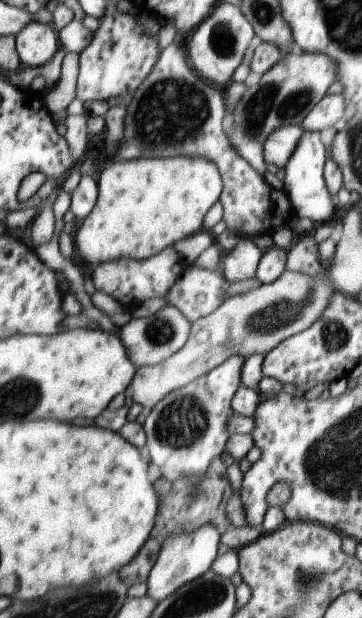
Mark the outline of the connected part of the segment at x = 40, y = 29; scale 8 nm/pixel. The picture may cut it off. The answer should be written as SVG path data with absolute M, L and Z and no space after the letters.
M29 22L16 35L17 50L25 66L43 66L53 60L61 45L61 37L52 25L43 22Z

